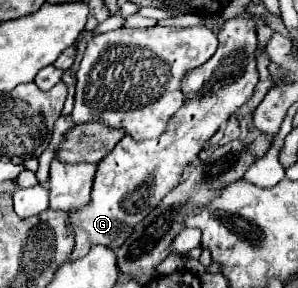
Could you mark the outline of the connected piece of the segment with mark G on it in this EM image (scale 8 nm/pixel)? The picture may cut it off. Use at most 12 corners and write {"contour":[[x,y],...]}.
{"contour":[[230,19],[164,135],[124,137],[70,213],[72,259],[118,249],[258,83],[256,23]]}

